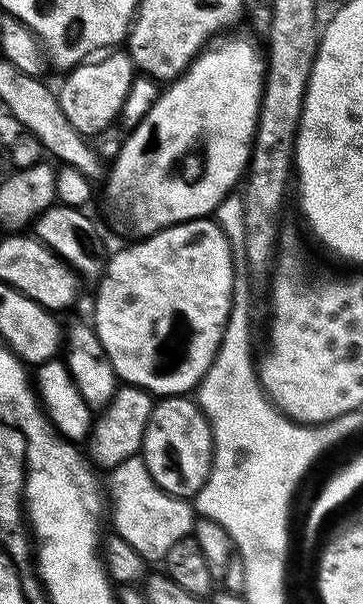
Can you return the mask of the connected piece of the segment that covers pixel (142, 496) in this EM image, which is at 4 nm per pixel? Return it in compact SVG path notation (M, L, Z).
M141 456L130 457L109 470L108 501L114 504L114 525L117 536L126 539L132 548L143 554L164 551L182 537L191 536L196 524L195 506L189 500L172 497L157 485Z

